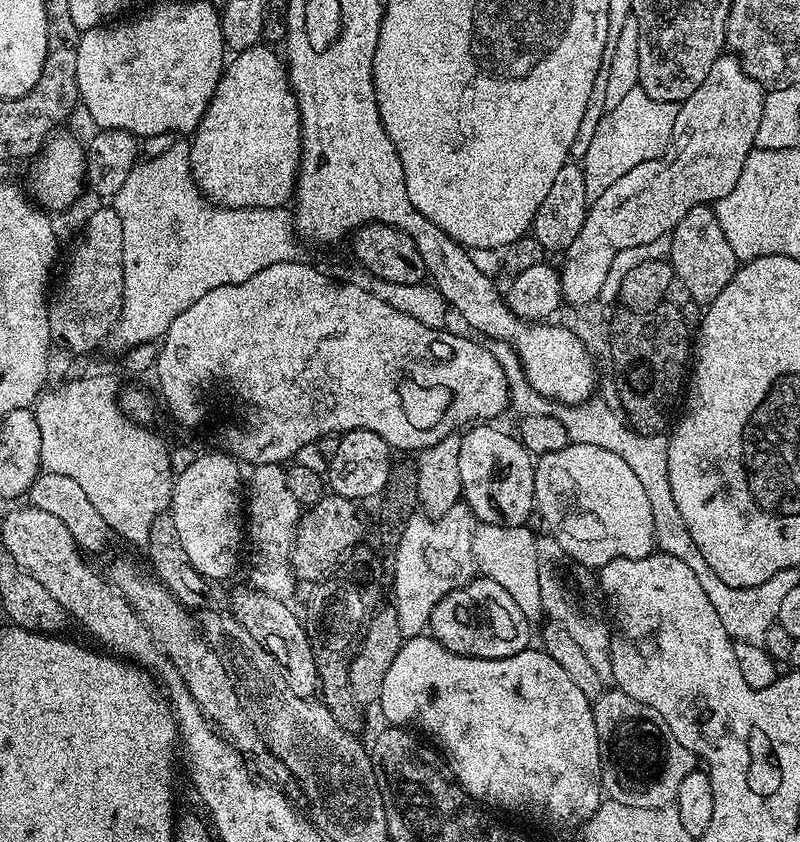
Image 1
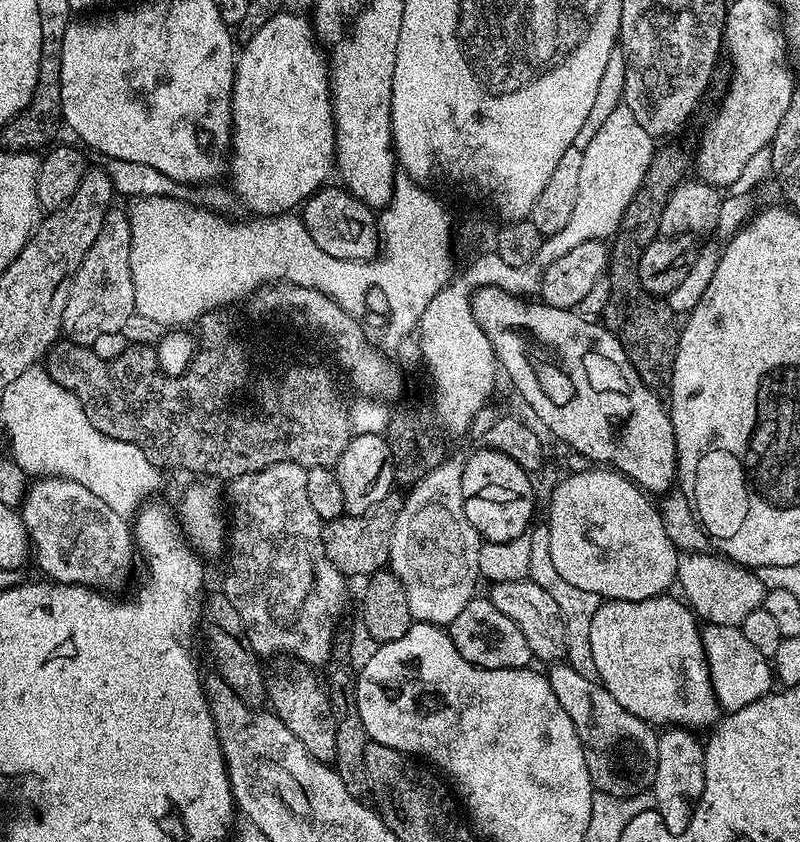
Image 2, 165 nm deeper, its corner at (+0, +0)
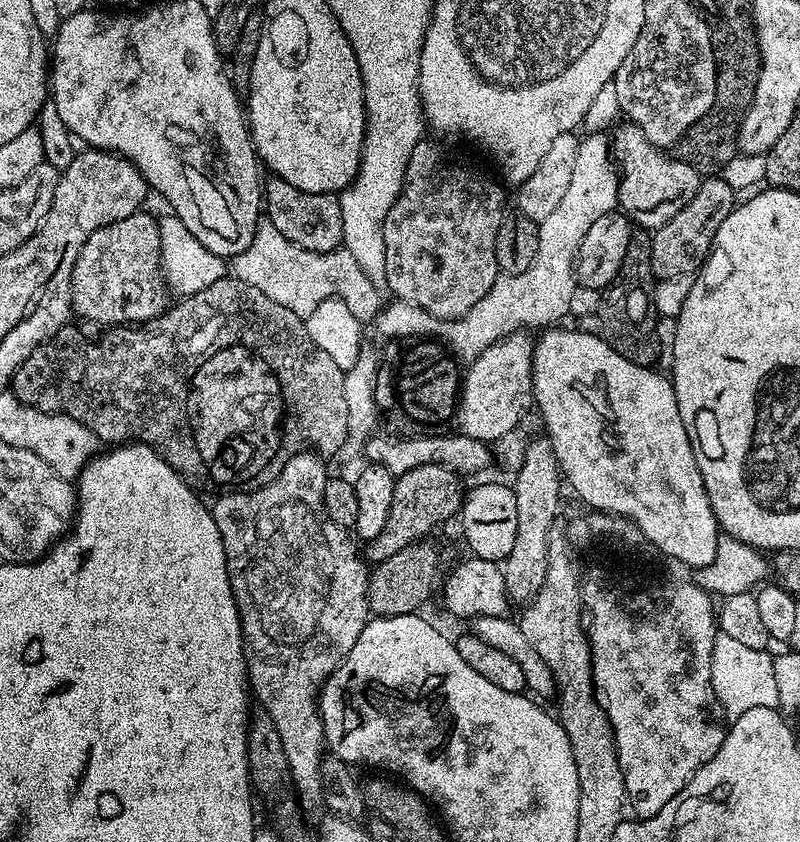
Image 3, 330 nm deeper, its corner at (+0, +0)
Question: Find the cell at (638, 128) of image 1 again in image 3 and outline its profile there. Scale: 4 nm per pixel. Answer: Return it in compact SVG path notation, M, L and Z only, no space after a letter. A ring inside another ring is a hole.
M596 132L585 135L578 146L578 158L574 158L574 175L570 178L570 187L566 189L566 195L562 203L551 214L538 224L538 254L534 254L534 262L522 274L517 276L497 275L494 286L465 316L459 316L456 320L440 320L428 312L422 311L418 306L408 304L404 300L393 299L392 304L385 303L381 307L374 321L376 332L386 339L392 340L395 336L416 336L415 338L439 338L461 361L474 361L487 347L494 346L505 336L521 330L543 329L545 326L556 326L561 323L563 317L569 315L571 296L578 287L574 265L576 251L586 238L586 230L598 222L607 212L617 207L620 194L620 178L618 169L614 163L610 140L604 132Z

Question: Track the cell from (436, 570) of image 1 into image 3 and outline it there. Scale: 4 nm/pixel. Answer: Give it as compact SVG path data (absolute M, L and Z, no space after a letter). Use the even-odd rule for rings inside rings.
M518 331L495 343L494 346L487 347L465 371L461 395L457 403L457 412L454 417L457 428L463 435L472 437L484 443L493 443L510 433L522 420L526 412L531 411L533 405L532 398L532 356L534 352L534 342L529 333Z

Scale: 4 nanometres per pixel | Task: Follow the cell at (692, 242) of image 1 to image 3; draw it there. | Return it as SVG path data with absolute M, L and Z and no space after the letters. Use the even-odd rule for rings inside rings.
M624 122L620 126L615 129L616 137L613 135L610 140L620 178L619 211L633 225L644 230L655 230L670 222L670 218L674 218L674 214L678 214L678 210L682 210L682 206L694 198L700 189L702 177L694 170L694 166L686 166L686 162L676 159L675 155L655 148L637 124Z

